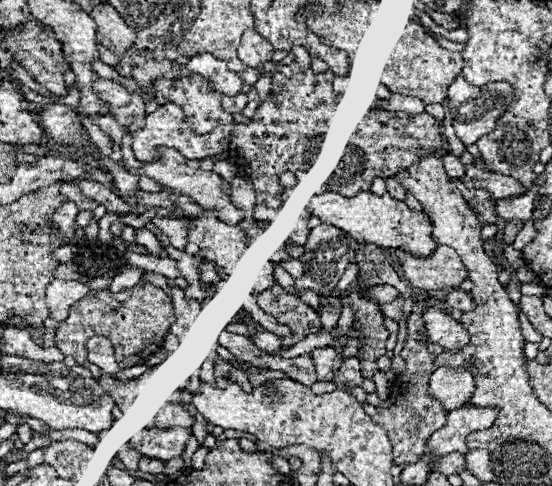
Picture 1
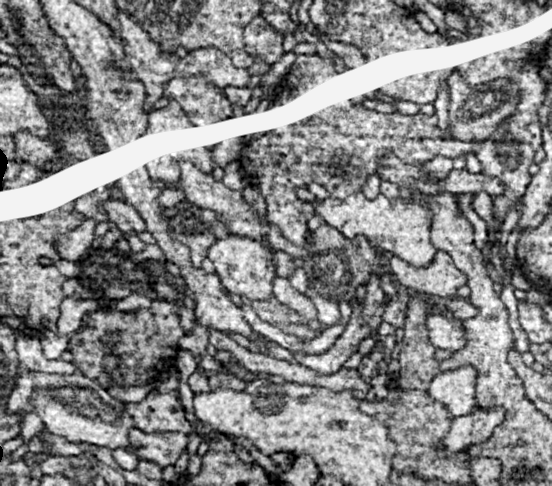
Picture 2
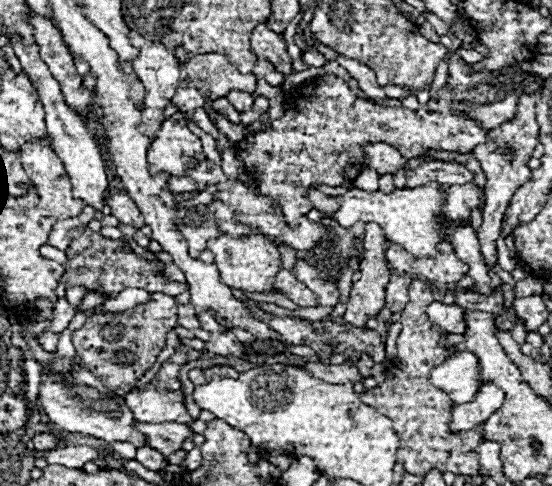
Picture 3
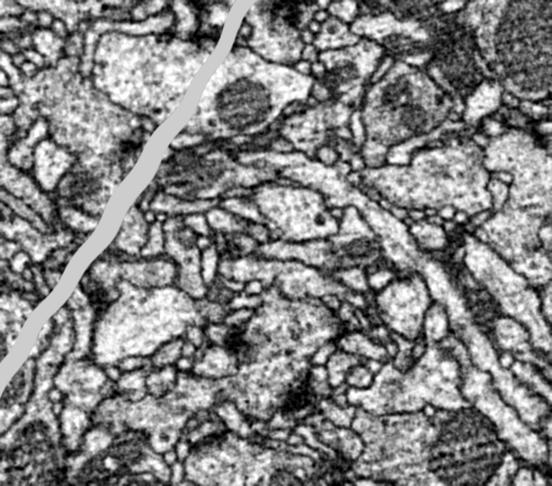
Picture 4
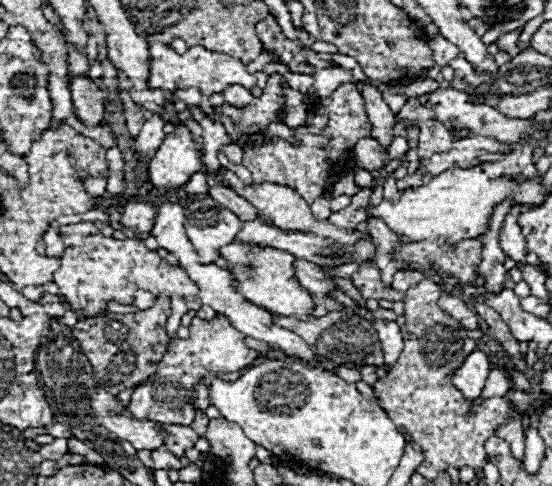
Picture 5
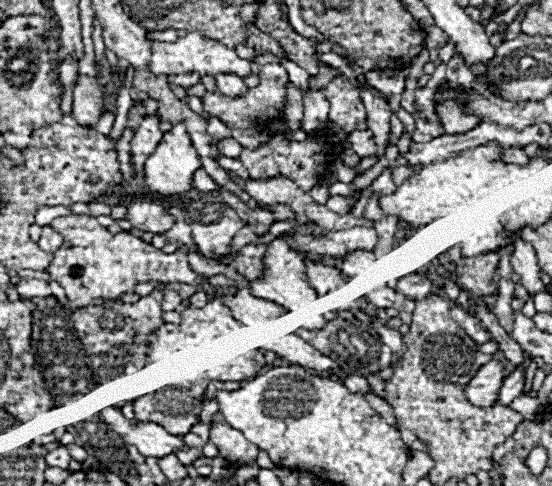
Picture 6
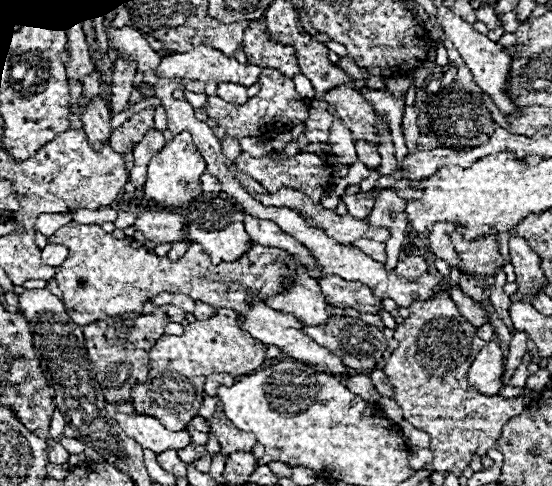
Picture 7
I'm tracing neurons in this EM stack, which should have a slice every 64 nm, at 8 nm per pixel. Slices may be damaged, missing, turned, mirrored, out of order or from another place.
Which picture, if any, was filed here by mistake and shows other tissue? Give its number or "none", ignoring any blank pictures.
none

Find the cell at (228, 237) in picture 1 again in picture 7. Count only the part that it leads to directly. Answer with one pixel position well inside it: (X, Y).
(305, 300)

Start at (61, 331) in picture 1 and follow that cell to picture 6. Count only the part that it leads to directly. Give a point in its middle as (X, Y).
(116, 336)

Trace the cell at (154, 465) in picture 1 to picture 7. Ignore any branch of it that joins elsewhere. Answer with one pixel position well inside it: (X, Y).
(170, 462)

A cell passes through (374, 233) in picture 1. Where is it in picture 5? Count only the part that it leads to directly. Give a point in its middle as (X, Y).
(458, 205)

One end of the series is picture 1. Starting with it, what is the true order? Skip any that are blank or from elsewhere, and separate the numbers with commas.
1, 2, 3, 4, 5, 6, 7

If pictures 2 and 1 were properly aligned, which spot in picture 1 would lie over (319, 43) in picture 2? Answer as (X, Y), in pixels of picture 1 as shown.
(313, 49)

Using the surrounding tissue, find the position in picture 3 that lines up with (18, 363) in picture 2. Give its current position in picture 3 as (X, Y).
(16, 356)

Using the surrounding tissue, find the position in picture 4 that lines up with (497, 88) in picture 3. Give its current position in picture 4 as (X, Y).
(116, 459)

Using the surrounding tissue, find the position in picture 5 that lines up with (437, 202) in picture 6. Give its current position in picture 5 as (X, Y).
(442, 212)

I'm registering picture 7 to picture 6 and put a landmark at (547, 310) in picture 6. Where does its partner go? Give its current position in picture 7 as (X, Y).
(539, 291)

